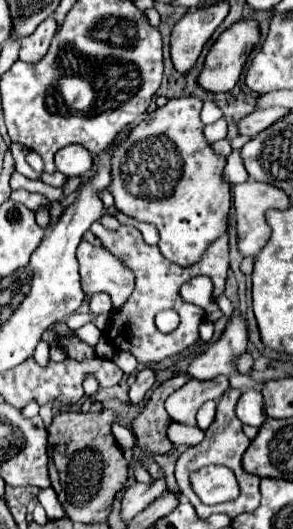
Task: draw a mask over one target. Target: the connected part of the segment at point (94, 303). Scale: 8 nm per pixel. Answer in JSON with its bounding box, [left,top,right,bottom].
[90,293,112,315]

